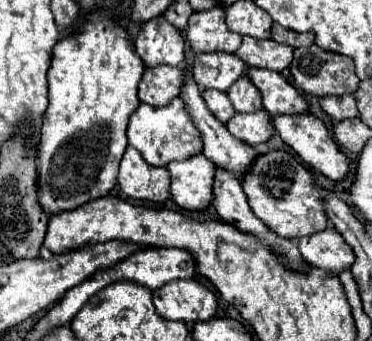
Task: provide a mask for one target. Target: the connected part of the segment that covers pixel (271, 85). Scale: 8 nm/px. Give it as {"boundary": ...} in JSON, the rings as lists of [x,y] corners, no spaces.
{"boundary":[[[248,67],[246,75],[250,81],[260,89],[264,107],[272,115],[282,115],[282,113],[306,113],[306,101],[298,93],[296,87],[292,87],[278,71],[270,69],[260,69],[260,67]]]}

